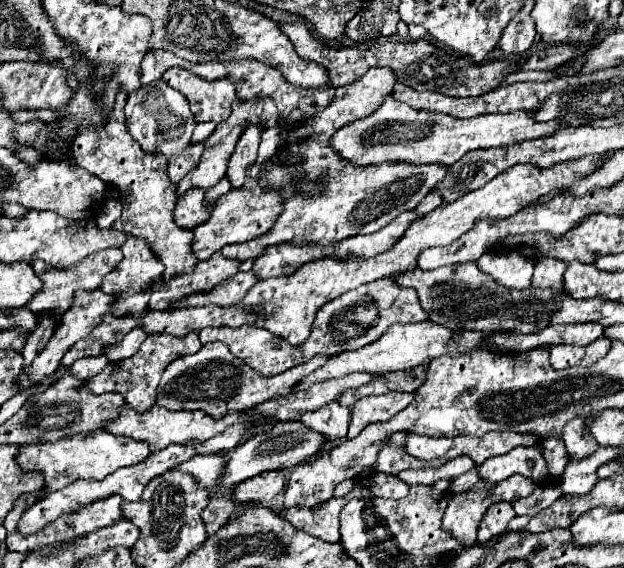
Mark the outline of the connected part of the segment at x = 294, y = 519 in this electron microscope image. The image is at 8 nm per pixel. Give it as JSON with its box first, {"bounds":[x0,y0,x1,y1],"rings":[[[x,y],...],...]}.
{"bounds":[279,499,343,543],"rings":[[[331,499],[315,509],[287,509],[279,517],[287,519],[297,529],[319,537],[329,543],[339,543],[339,513],[343,509],[341,499]]]}

